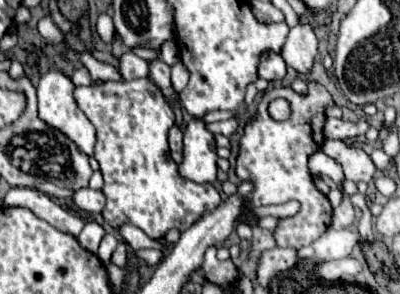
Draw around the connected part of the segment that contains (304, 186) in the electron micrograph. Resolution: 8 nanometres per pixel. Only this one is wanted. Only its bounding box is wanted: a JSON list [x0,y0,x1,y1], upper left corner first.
[237,82,331,246]

